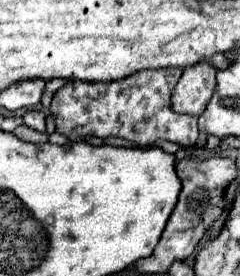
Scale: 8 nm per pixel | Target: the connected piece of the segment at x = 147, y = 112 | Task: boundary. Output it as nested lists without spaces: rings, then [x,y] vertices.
[[[164,67],[140,71],[114,83],[68,81],[52,97],[50,113],[56,115],[56,131],[70,141],[80,141],[86,135],[122,137],[136,147],[154,147],[156,141],[172,141],[182,147],[192,147],[198,139],[198,119],[176,113],[170,105],[170,93],[178,83],[182,69]]]

